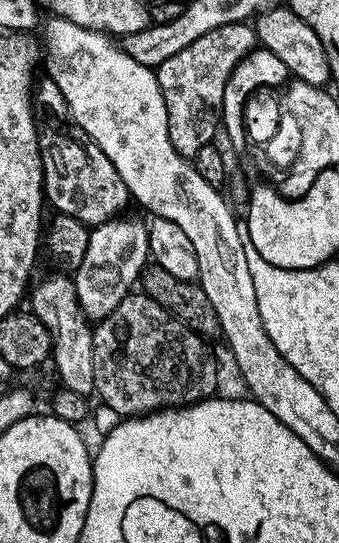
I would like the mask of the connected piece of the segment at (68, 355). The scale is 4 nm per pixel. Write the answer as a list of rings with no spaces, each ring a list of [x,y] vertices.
[[[63,271],[60,272],[54,273],[53,276],[44,276],[37,284],[35,281],[31,285],[30,311],[33,316],[40,319],[42,326],[46,326],[46,330],[50,330],[52,335],[50,360],[53,365],[56,363],[56,372],[60,375],[59,383],[78,394],[91,397],[94,392],[94,342],[92,341],[94,328],[79,306],[73,277]]]

